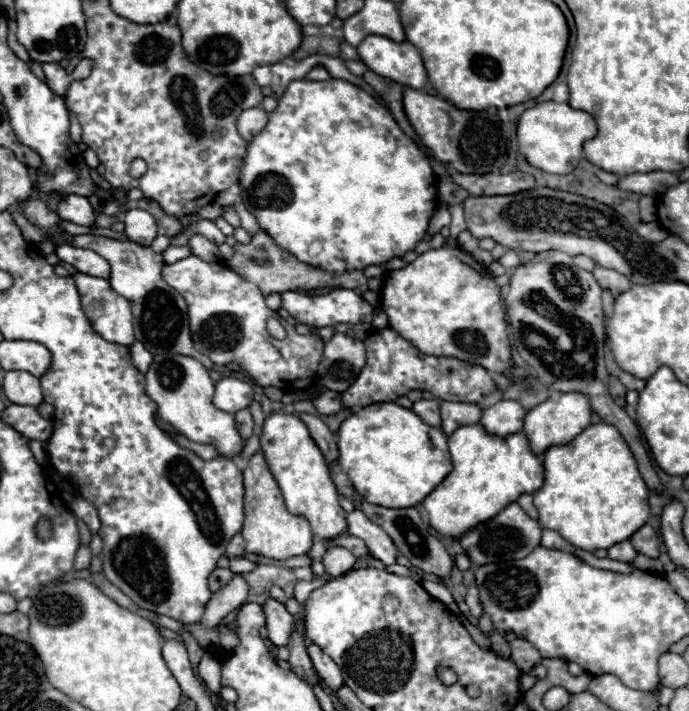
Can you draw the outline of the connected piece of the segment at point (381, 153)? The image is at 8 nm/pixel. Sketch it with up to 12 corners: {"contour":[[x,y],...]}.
{"contour":[[293,80],[241,202],[325,272],[401,258],[427,156],[359,86]]}

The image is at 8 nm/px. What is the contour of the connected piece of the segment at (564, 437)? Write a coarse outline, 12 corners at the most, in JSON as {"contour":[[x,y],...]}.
{"contour":[[579,392],[527,412],[523,432],[541,456],[569,444],[591,418]]}

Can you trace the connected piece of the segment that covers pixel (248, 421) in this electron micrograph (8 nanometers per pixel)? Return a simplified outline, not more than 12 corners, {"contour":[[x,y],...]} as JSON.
{"contour":[[249,410],[235,414],[237,430],[243,440],[253,434],[253,418]]}

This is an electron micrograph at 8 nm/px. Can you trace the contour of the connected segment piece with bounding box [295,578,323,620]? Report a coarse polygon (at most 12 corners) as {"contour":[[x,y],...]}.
{"contour":[[317,578],[295,584],[295,600],[301,606],[299,620],[305,620],[305,602],[309,594],[323,584]]}

